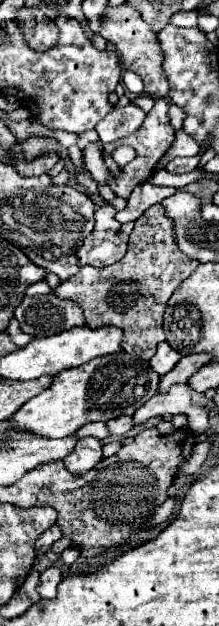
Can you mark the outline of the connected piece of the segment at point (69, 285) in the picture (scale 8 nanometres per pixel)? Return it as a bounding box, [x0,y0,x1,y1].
[53,203,199,361]

